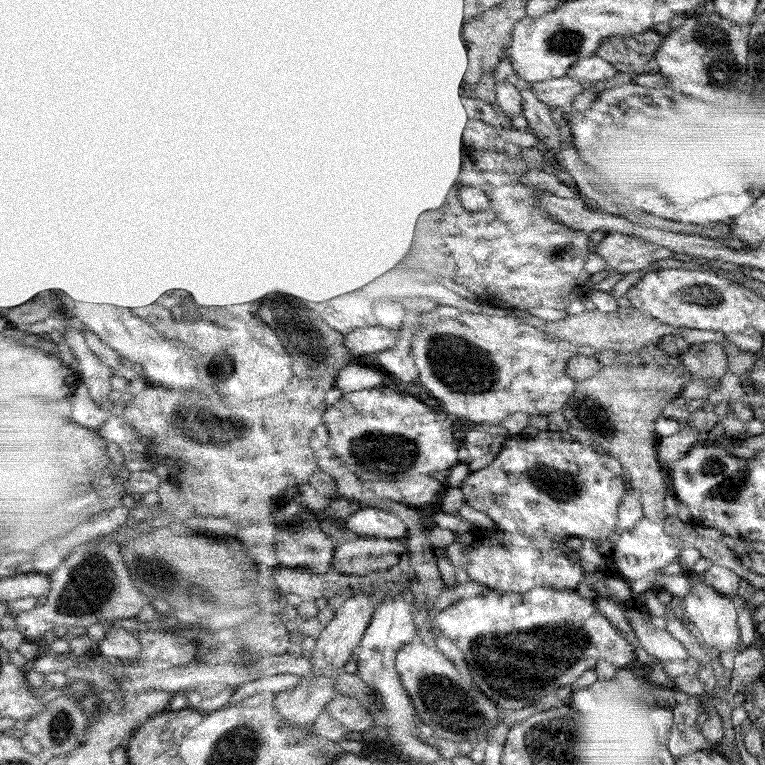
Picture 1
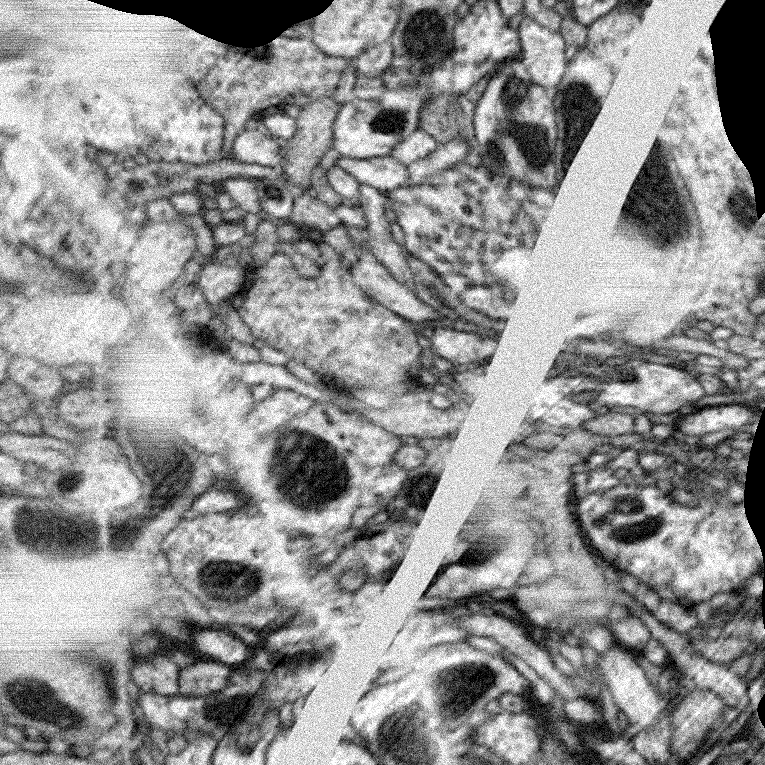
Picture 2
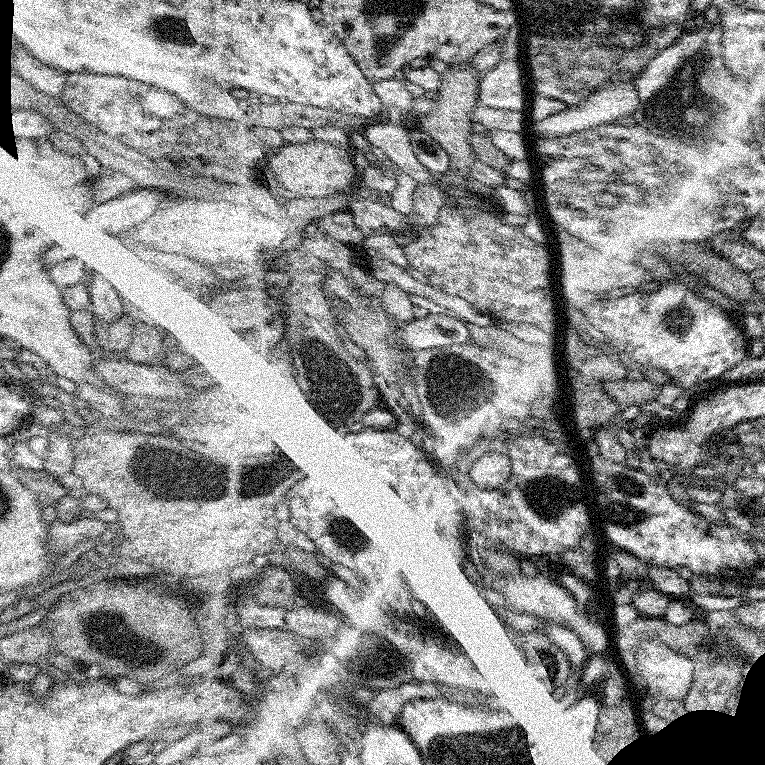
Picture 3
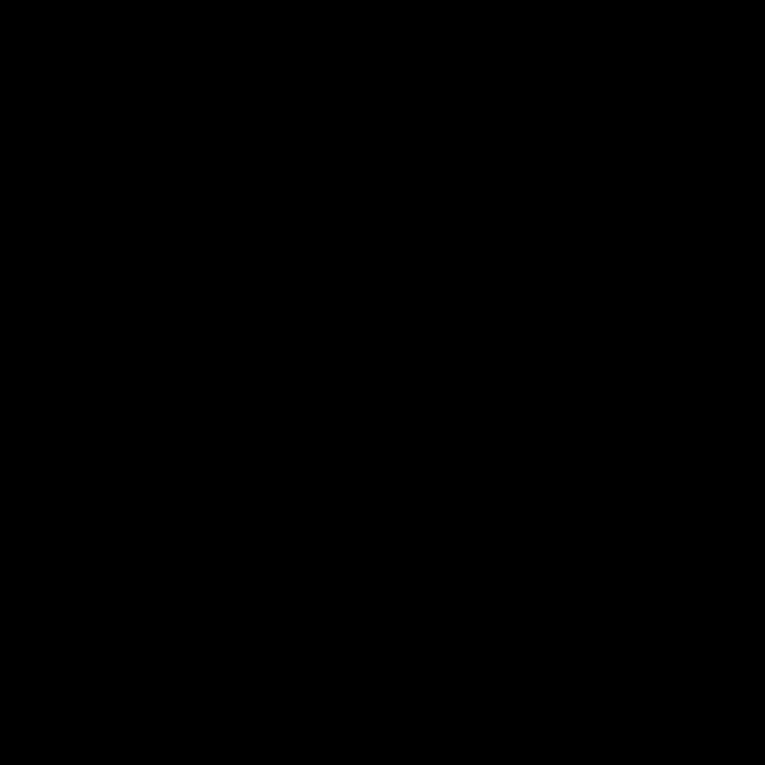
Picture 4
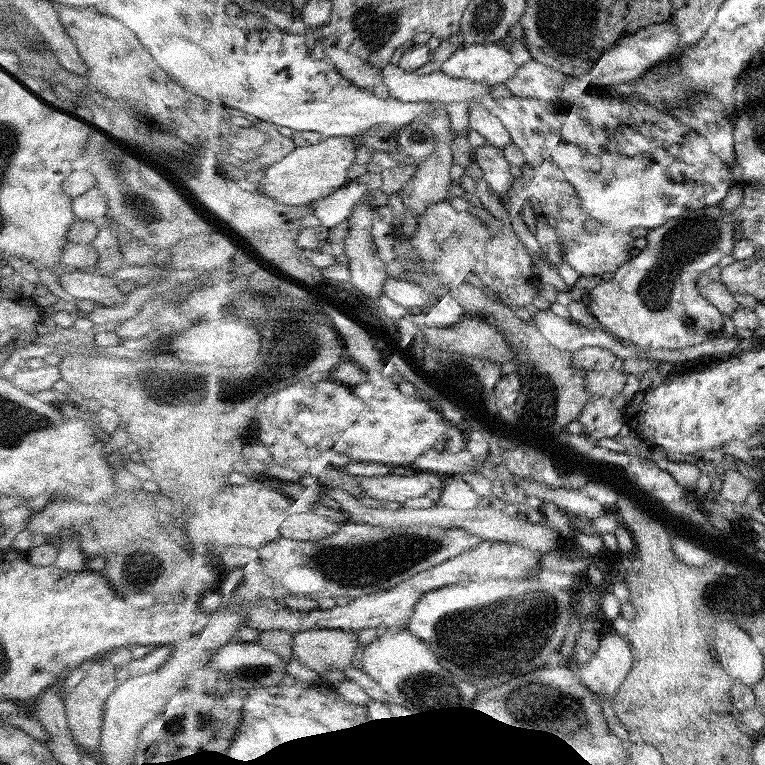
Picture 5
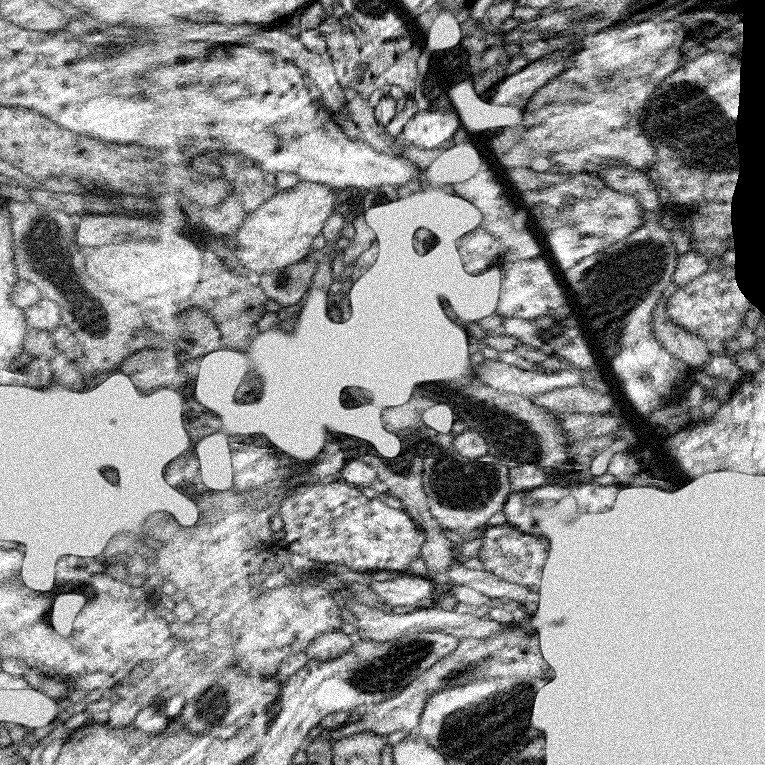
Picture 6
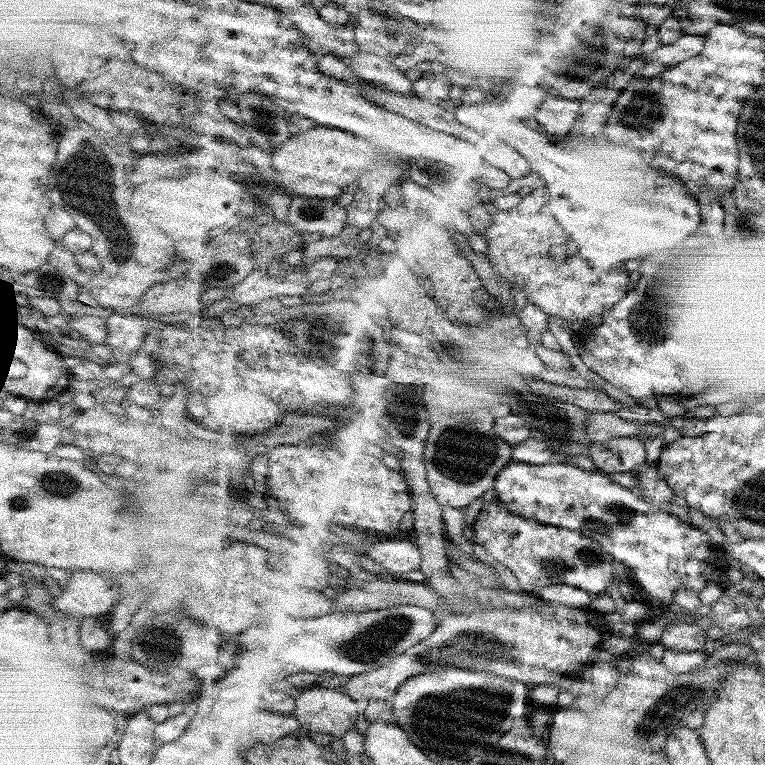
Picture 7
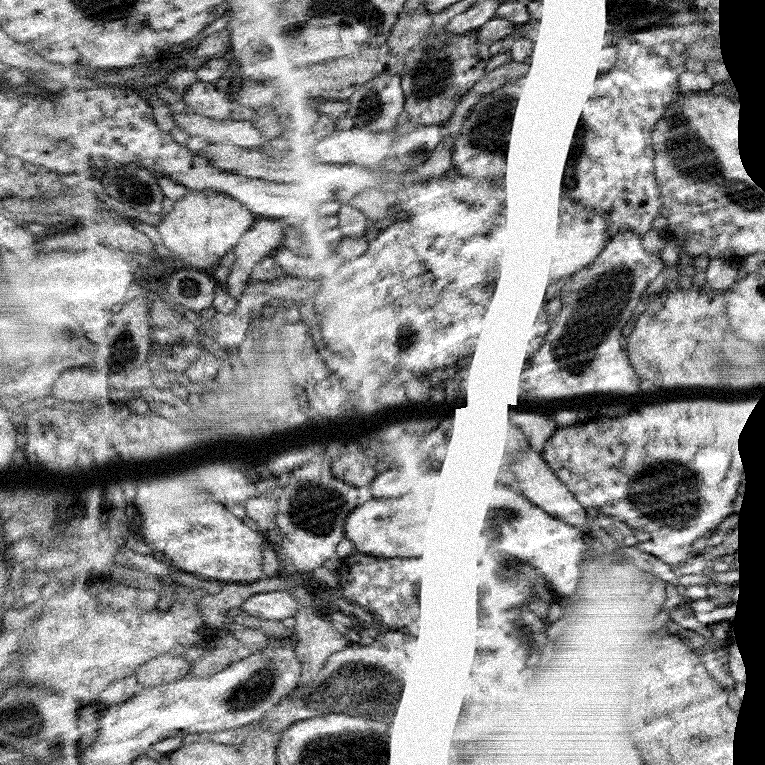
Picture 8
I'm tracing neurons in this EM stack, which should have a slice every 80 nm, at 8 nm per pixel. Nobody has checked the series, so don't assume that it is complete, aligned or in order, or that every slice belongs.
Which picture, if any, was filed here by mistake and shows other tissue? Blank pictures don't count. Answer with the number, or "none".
none

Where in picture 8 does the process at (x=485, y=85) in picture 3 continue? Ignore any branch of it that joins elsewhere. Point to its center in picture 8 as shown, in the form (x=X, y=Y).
(x=353, y=146)

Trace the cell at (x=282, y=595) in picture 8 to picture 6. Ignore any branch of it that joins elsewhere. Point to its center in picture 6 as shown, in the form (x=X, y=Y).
(x=407, y=589)

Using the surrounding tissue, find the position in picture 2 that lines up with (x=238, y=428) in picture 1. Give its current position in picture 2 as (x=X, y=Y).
(x=88, y=539)

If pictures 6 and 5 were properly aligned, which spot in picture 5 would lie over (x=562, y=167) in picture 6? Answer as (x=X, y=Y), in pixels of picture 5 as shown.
(x=682, y=122)

